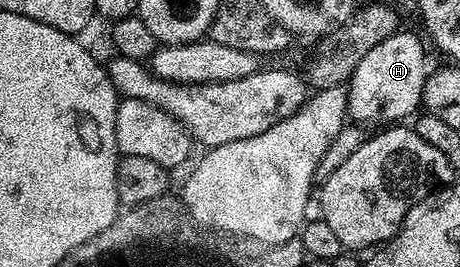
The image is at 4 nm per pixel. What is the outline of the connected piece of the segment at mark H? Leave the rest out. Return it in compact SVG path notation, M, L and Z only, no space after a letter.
M399 30L376 44L355 66L346 89L348 115L358 124L384 126L404 120L423 101L424 84L428 75L426 50L419 36Z

